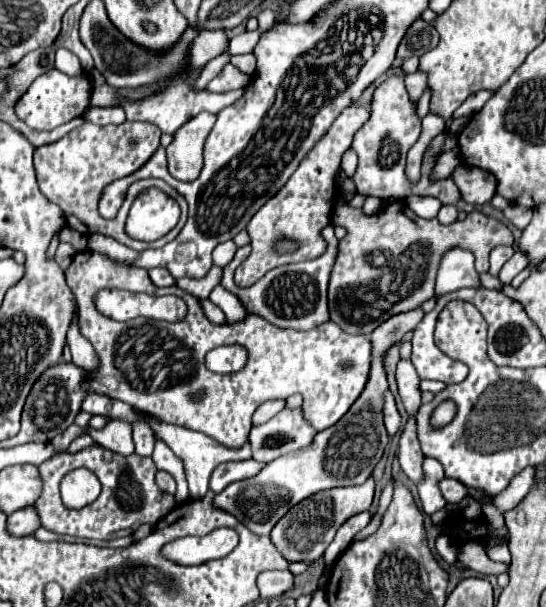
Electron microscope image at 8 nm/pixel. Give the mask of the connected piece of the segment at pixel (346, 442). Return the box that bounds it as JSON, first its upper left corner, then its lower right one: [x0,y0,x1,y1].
[213,309,423,533]

